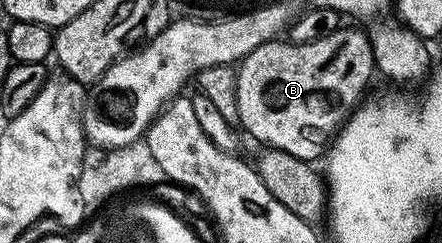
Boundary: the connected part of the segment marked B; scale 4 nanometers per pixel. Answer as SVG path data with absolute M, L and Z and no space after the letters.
M340 25L311 43L296 44L289 39L266 41L243 57L237 66L237 124L243 125L262 147L282 150L298 159L315 162L325 154L337 130L361 102L362 93L375 71L369 34L356 27Z

